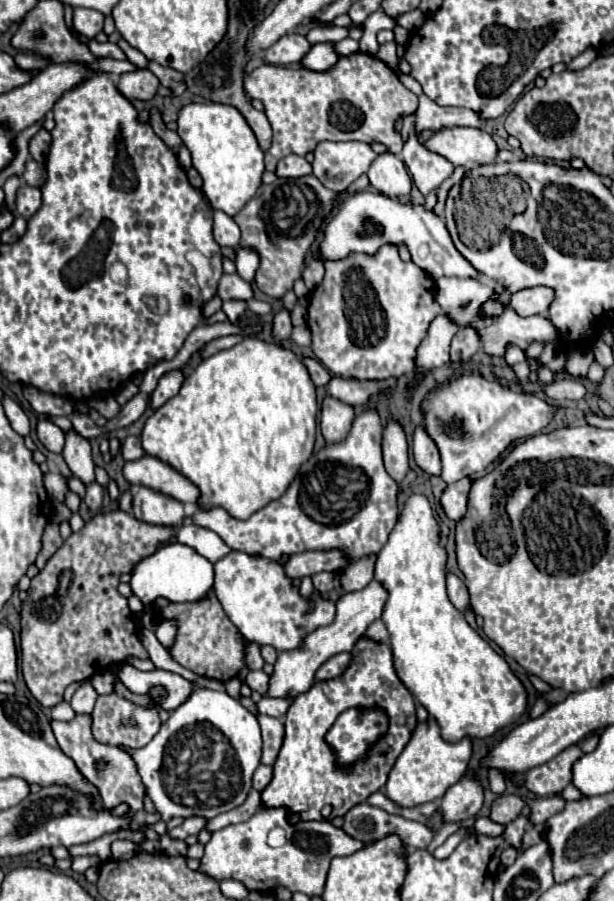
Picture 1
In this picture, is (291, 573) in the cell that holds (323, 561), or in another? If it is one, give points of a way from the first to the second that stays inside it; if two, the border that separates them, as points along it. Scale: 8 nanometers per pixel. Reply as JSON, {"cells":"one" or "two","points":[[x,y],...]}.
{"cells":"one","points":[[295,566]]}

